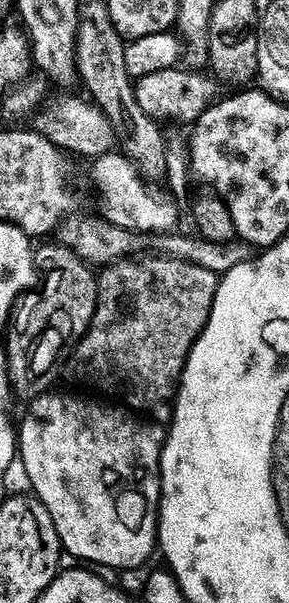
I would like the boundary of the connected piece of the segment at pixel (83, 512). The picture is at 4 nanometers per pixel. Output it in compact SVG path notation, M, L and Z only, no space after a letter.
M53 391L40 393L38 397L28 402L29 410L25 418L19 421L16 430L17 452L27 471L29 488L41 500L43 507L51 515L51 523L55 523L55 531L61 540L62 550L70 553L81 563L90 566L106 565L109 569L133 569L141 565L152 553L155 553L157 544L157 510L161 500L161 472L159 471L159 459L161 458L161 447L165 440L166 430L160 424L138 415L134 410L121 403L108 405L105 401L61 401L57 405L57 397Z

